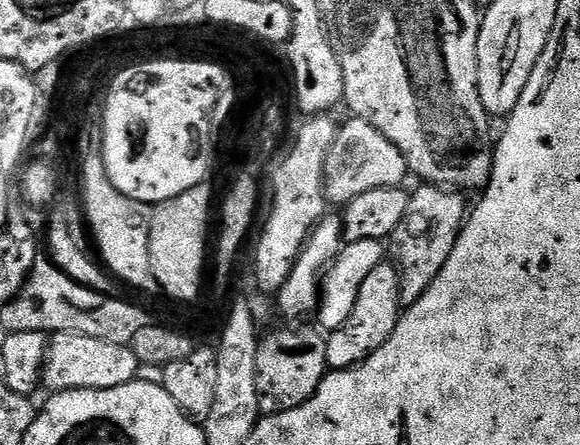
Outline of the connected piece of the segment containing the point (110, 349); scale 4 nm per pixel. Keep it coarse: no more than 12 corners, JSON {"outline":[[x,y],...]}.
{"outline":[[81,333],[48,342],[42,385],[52,393],[137,380],[131,345]]}

